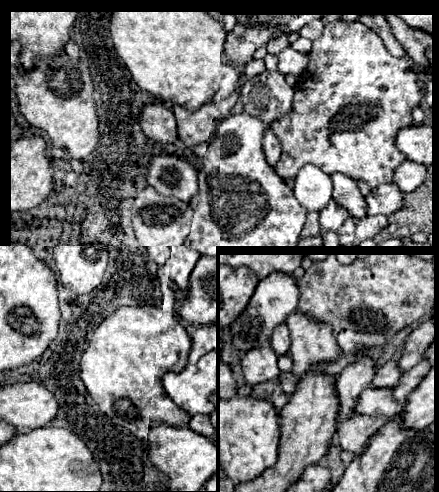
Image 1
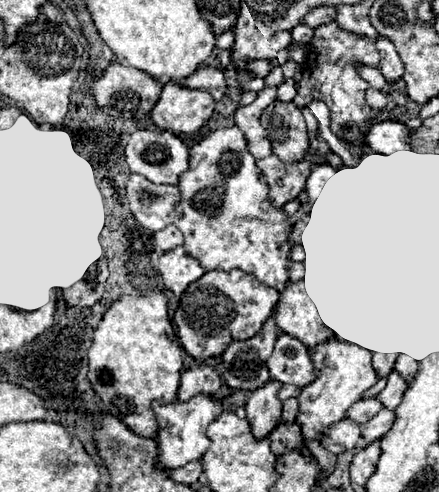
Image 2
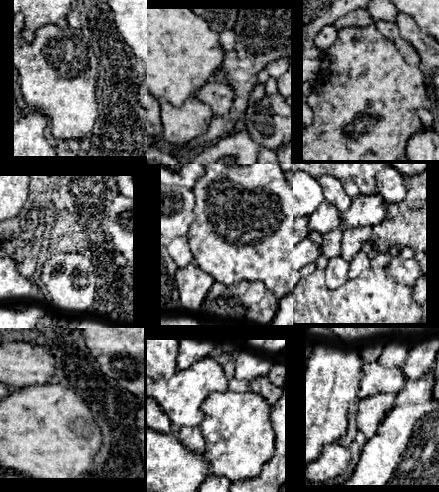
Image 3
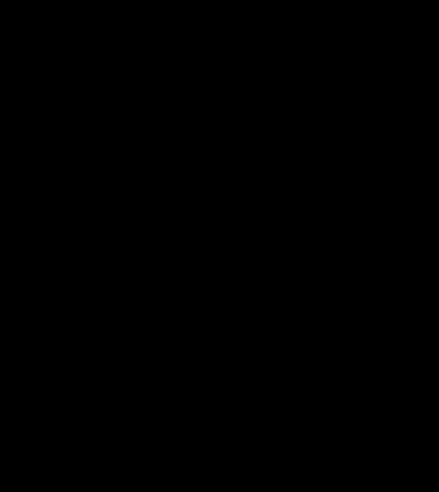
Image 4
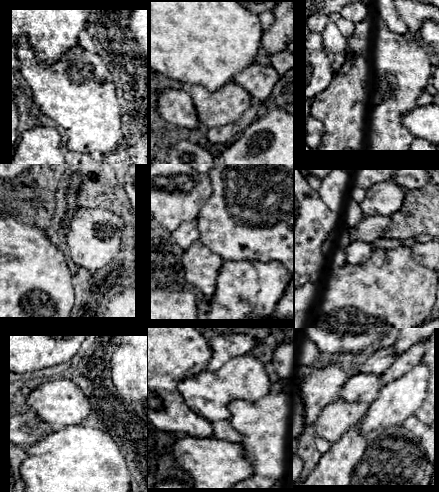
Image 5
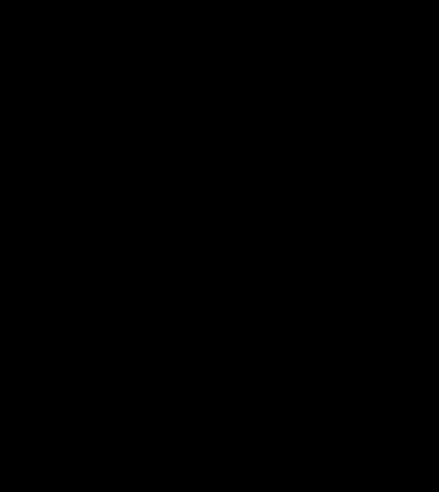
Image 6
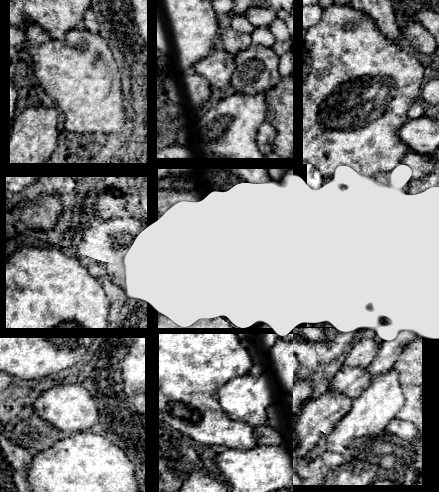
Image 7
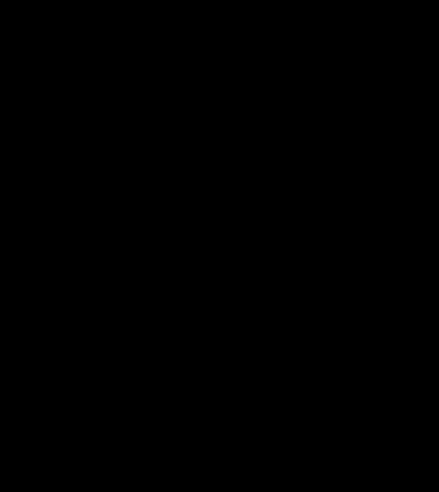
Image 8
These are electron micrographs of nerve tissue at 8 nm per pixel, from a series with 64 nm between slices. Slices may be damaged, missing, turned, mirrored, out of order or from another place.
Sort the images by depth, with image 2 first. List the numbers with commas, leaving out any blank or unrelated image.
2, 3, 1, 5, 7

